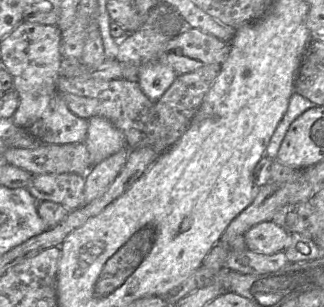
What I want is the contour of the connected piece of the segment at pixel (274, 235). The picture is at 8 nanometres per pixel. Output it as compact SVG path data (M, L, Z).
M264 221L251 227L244 234L247 249L272 255L284 252L290 244L290 234L272 221Z

